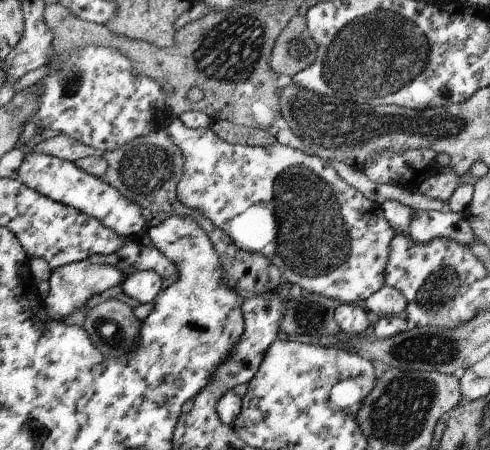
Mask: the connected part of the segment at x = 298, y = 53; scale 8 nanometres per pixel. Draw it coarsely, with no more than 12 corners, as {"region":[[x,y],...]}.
{"region":[[293,16],[276,39],[271,68],[289,80],[311,66],[317,45],[306,16]]}

